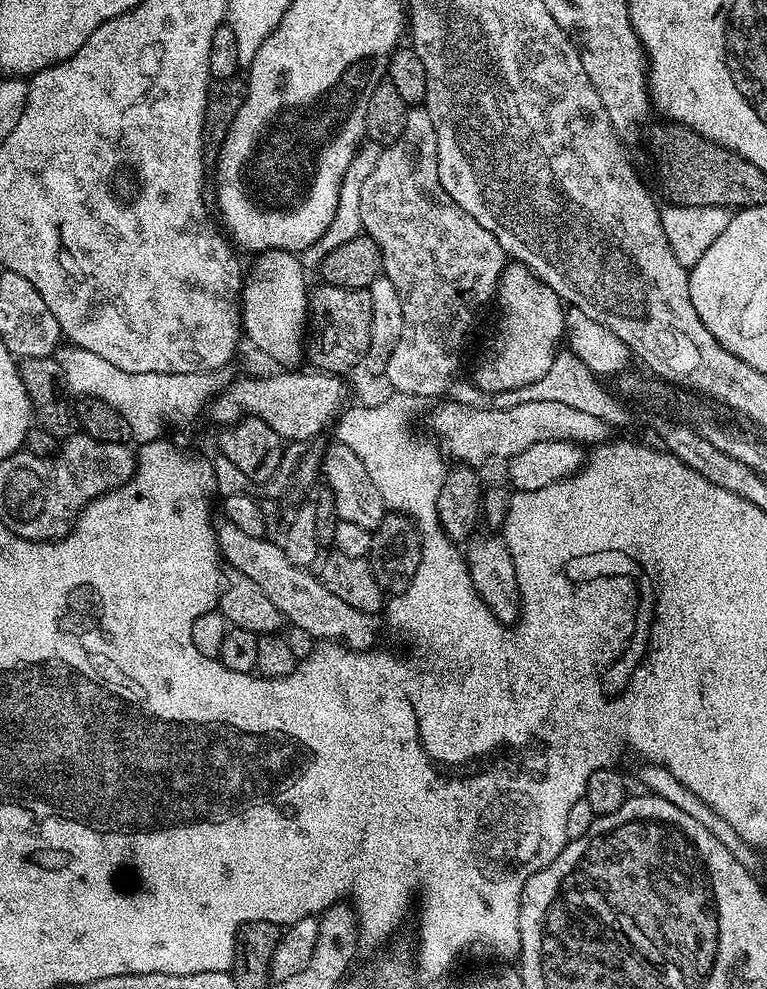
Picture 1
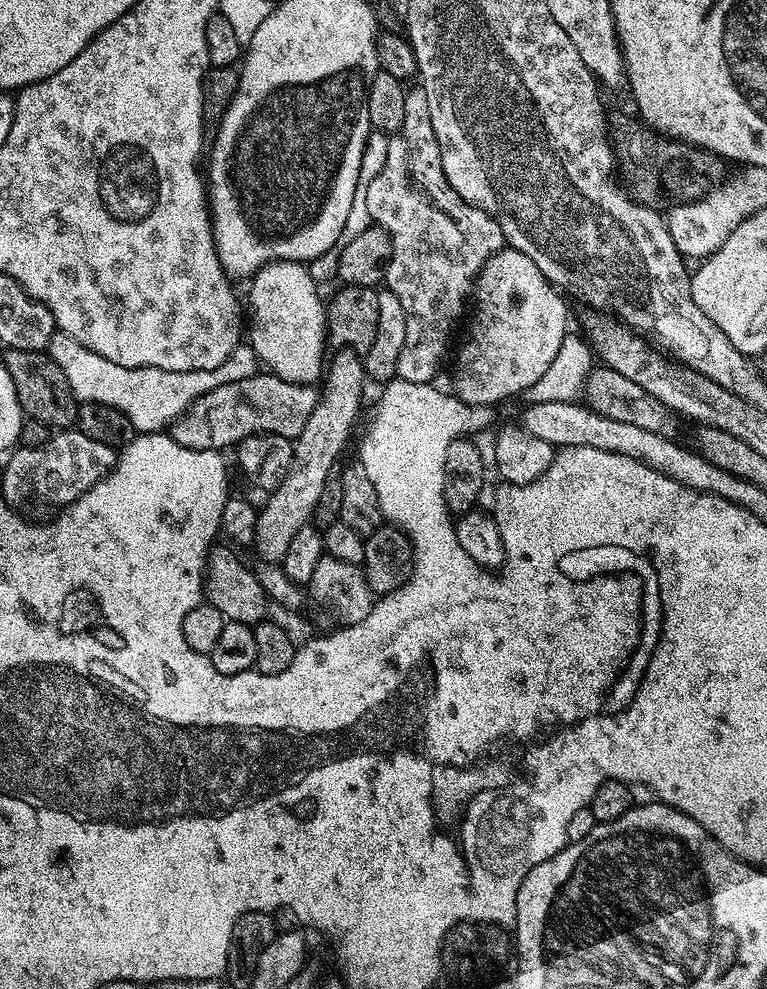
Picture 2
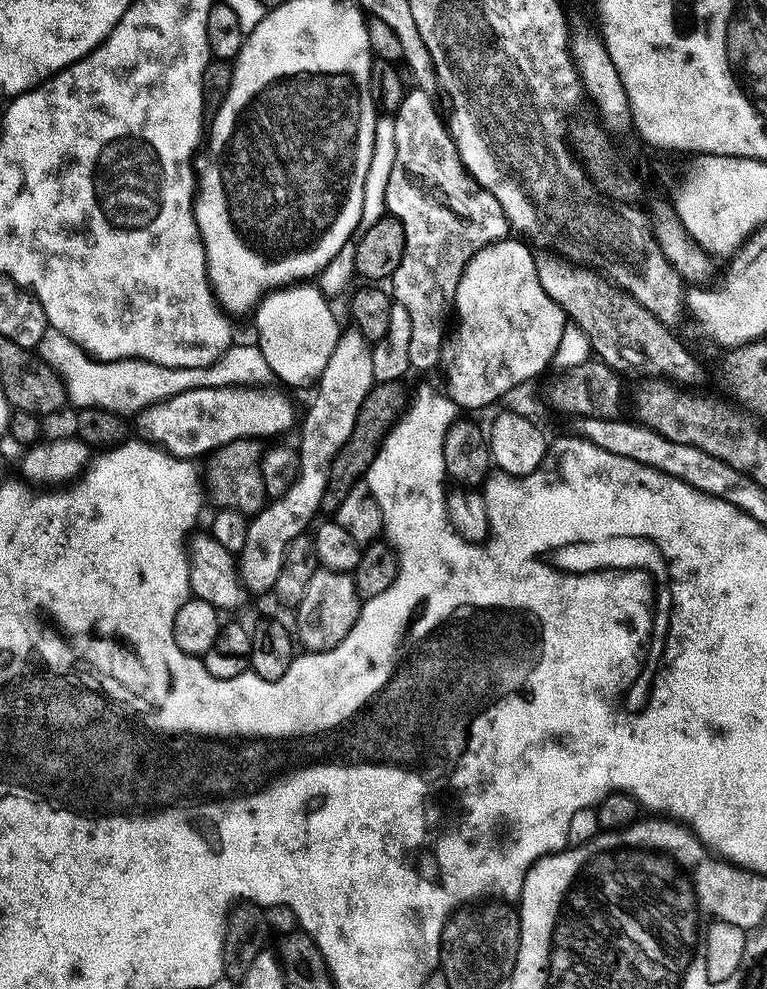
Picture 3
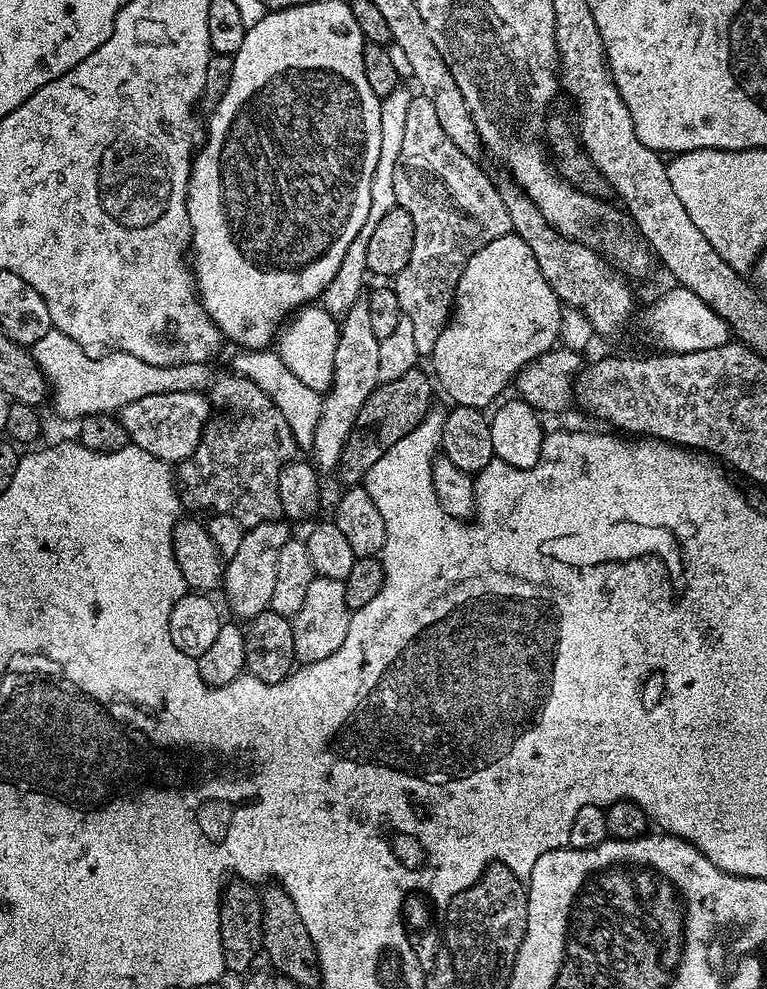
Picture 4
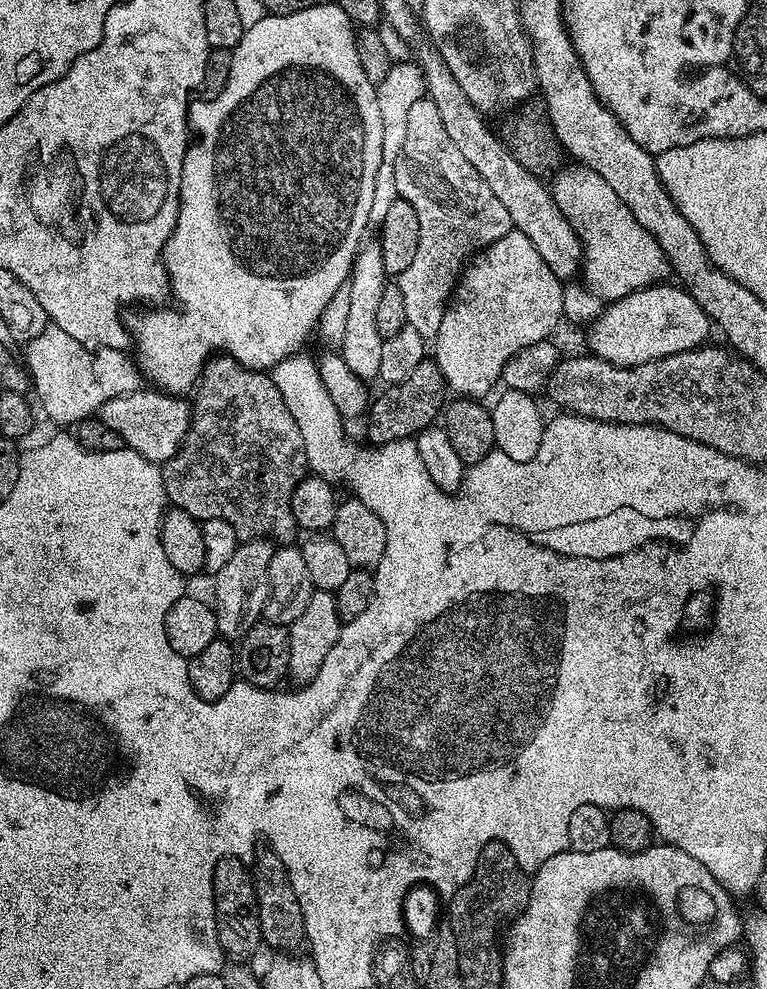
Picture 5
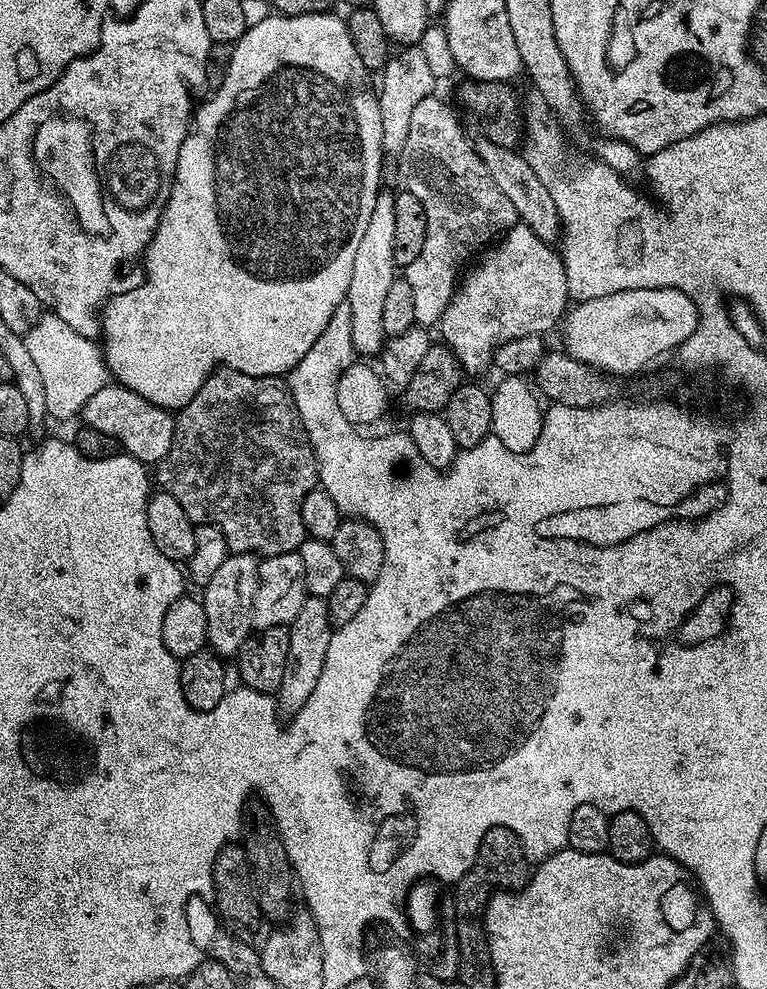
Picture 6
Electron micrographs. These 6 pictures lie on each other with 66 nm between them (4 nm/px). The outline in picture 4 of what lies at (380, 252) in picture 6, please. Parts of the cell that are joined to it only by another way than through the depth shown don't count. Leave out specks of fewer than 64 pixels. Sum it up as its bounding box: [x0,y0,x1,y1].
[310,299,381,473]

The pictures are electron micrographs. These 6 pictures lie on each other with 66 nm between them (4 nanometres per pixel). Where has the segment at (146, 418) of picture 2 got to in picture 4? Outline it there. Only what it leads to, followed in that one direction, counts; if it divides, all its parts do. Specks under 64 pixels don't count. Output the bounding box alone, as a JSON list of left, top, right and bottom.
[30,330,321,450]

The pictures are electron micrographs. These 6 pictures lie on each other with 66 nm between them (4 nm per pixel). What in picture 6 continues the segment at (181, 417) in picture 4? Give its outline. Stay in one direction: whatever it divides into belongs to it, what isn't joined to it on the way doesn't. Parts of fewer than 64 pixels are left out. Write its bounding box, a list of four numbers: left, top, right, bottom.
[82,382,176,466]

